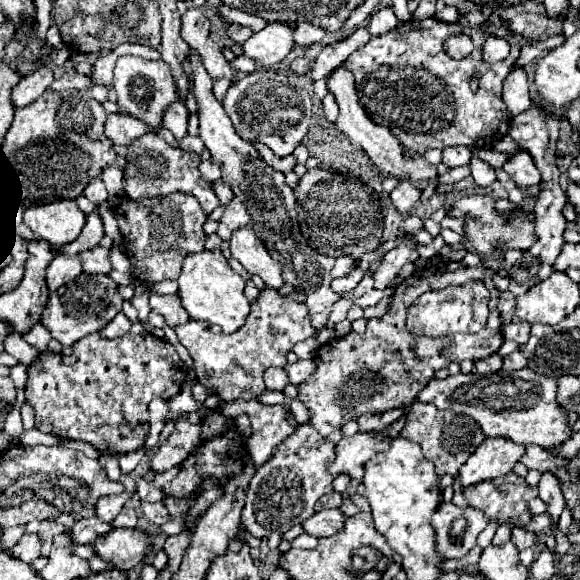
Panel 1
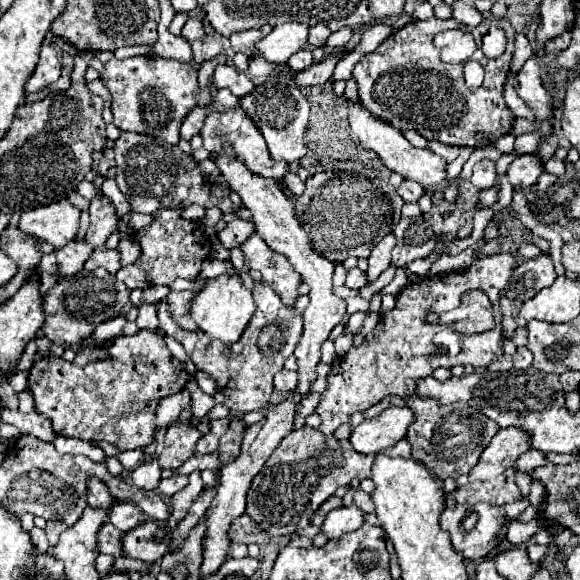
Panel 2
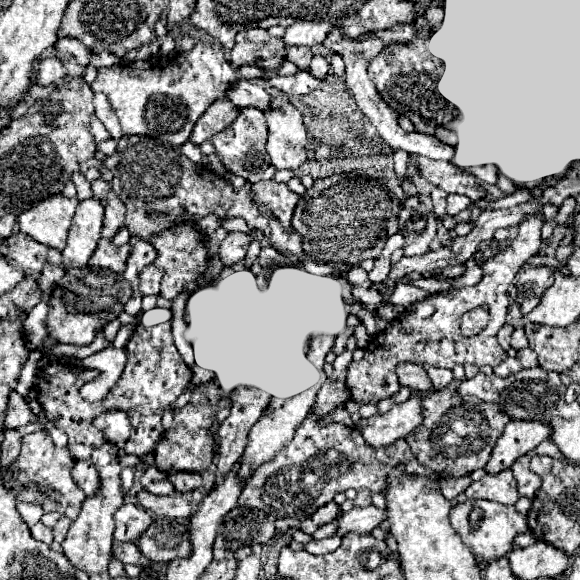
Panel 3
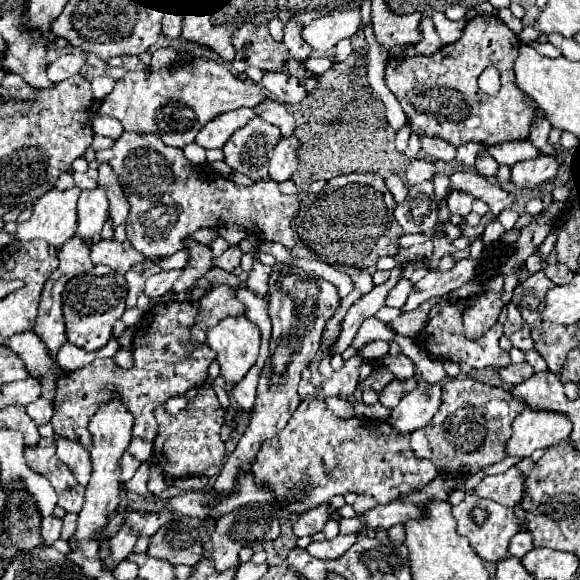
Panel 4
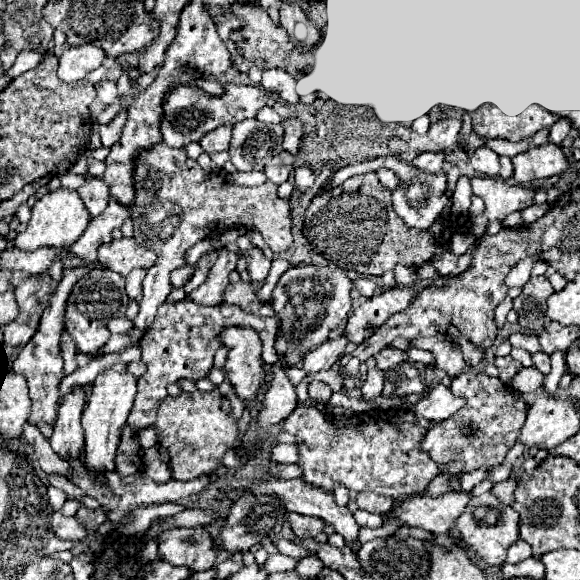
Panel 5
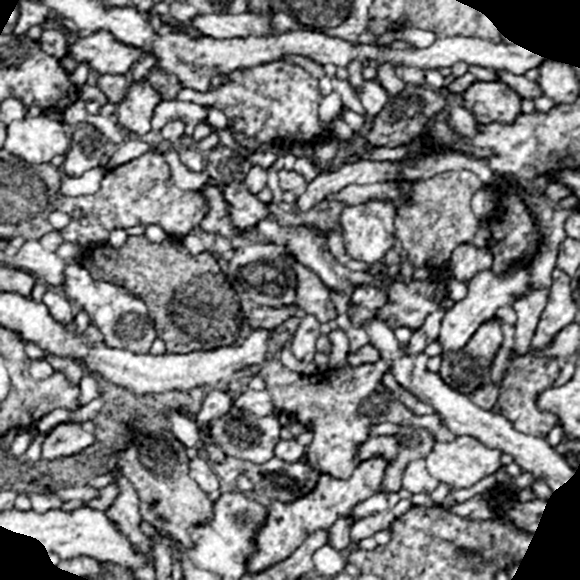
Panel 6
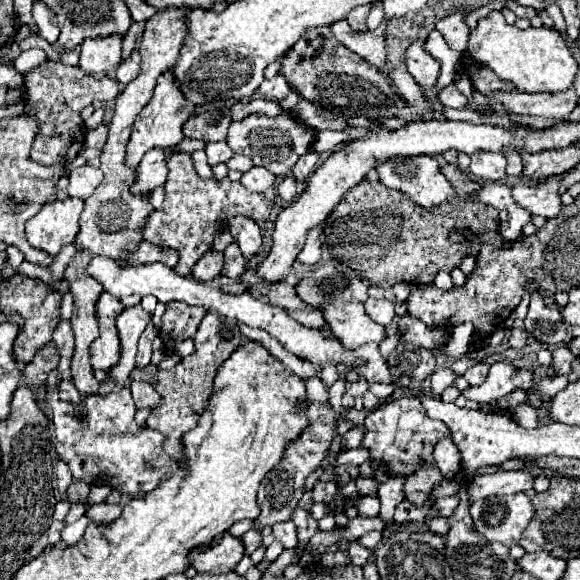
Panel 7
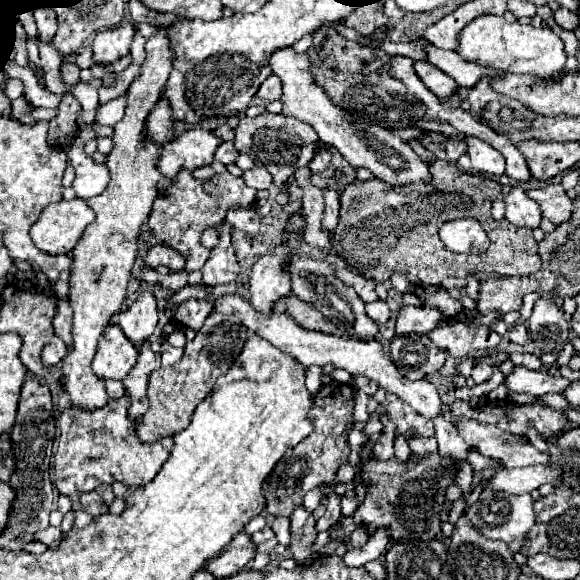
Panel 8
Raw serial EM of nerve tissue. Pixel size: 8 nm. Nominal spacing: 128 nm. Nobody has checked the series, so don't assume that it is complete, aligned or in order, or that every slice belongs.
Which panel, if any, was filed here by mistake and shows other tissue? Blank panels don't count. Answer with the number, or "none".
none

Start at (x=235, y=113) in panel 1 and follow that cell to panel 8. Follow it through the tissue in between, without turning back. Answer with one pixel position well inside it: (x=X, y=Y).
(x=258, y=178)

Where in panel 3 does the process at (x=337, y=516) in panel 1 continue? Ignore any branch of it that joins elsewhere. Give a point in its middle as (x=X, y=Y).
(x=357, y=520)

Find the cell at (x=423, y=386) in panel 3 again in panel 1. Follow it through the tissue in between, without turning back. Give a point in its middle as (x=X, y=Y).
(x=520, y=406)

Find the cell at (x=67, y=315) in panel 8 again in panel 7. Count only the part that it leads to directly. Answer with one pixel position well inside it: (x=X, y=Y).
(x=63, y=339)

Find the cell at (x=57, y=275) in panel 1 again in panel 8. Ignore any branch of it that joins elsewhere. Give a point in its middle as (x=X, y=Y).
(x=91, y=180)

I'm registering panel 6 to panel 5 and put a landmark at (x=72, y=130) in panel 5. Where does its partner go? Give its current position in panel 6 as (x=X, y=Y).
(x=405, y=535)

